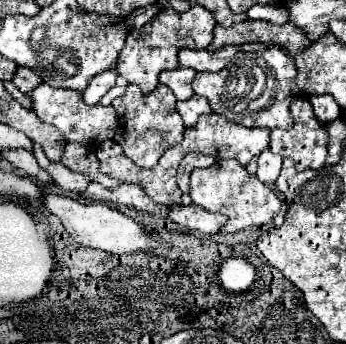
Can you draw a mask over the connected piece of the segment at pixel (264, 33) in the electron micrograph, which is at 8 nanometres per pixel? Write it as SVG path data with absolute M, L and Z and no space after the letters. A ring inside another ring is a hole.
M248 19L229 28L217 24L215 38L207 50L213 52L227 44L237 46L247 42L269 44L269 46L280 44L291 56L299 56L305 50L305 46L311 44L311 40L303 34L303 30L299 30L299 26L291 22L275 25L264 20Z

